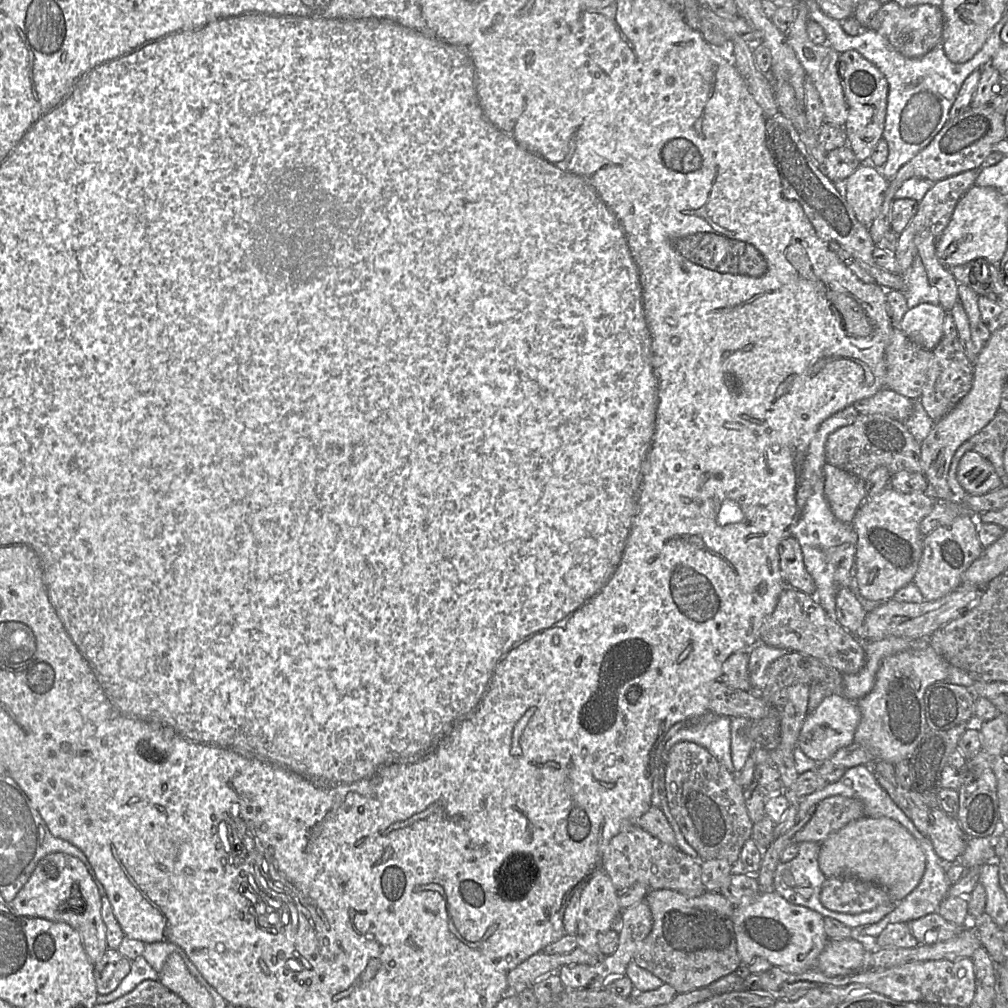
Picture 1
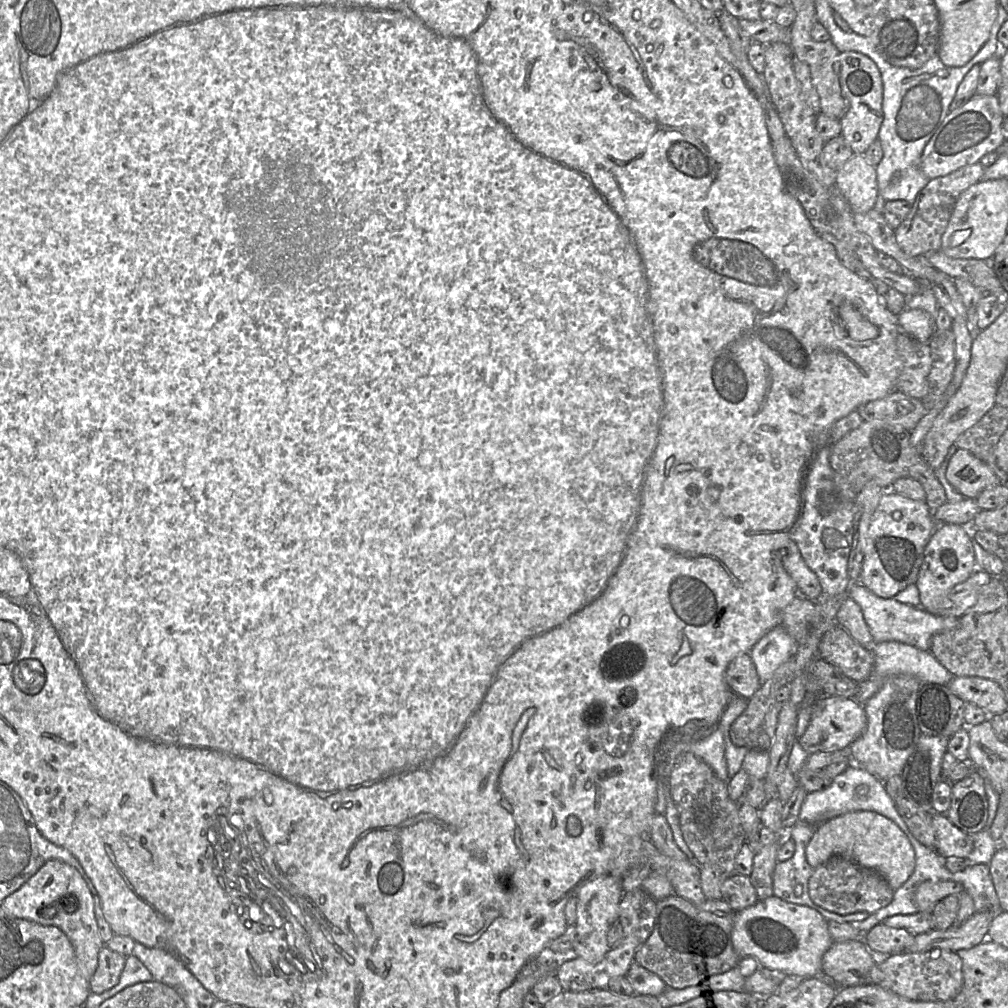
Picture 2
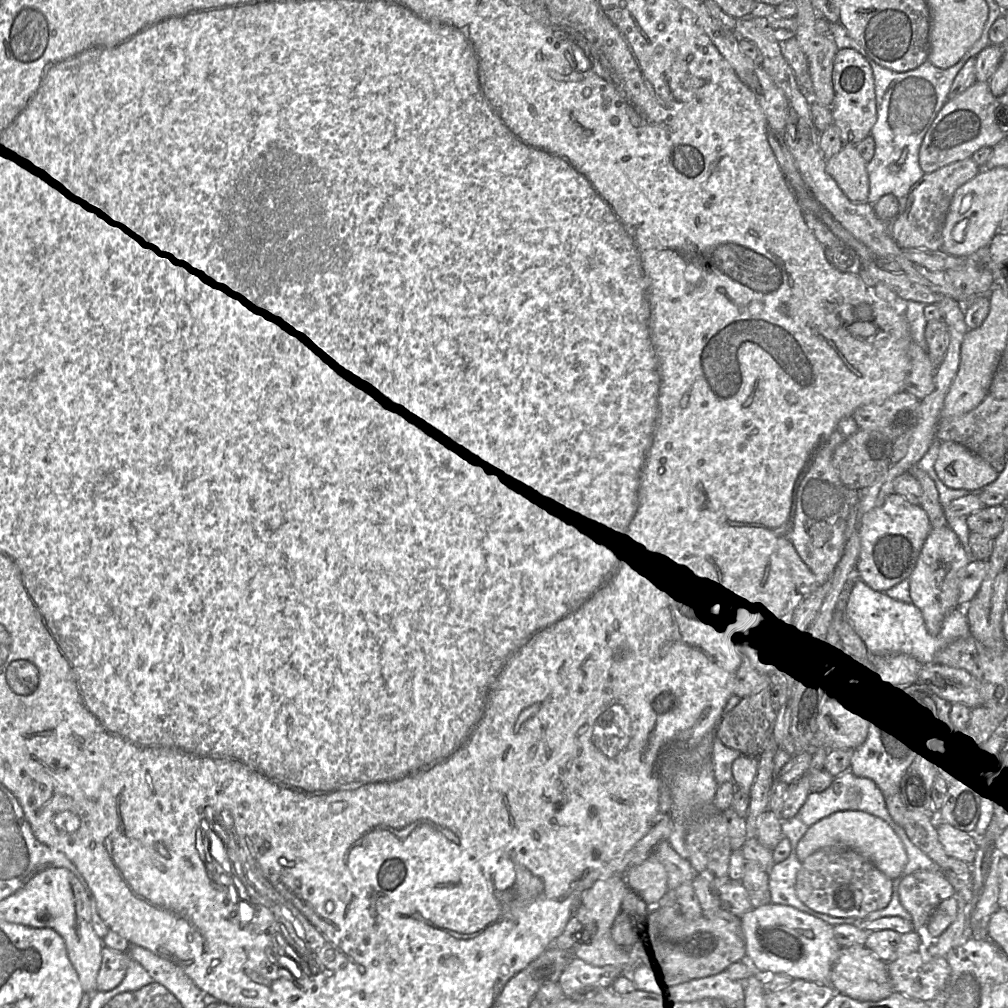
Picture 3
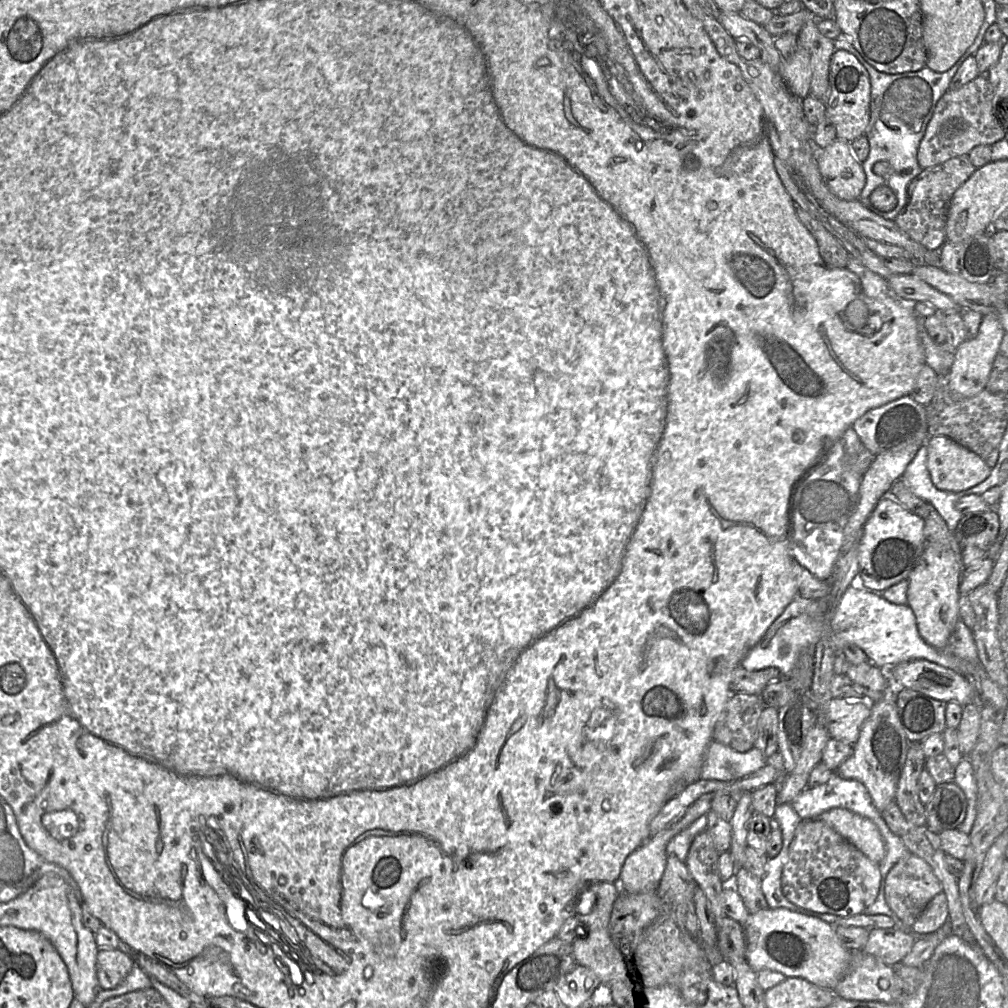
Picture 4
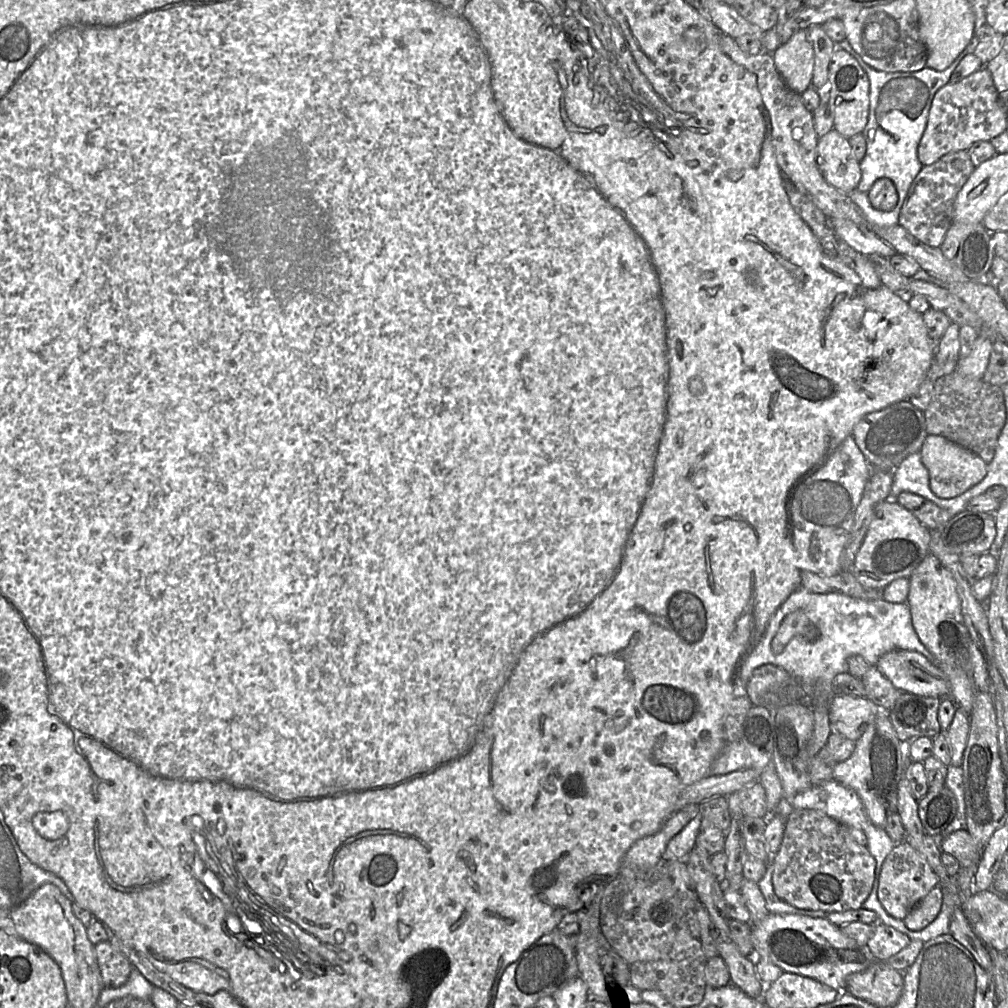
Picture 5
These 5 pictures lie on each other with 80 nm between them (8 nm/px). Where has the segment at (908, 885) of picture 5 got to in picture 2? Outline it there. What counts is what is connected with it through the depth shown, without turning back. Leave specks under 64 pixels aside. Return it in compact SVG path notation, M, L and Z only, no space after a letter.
M927 880L917 885L914 891L914 902L919 912L932 912L936 904L950 895L964 892L963 885L950 880Z

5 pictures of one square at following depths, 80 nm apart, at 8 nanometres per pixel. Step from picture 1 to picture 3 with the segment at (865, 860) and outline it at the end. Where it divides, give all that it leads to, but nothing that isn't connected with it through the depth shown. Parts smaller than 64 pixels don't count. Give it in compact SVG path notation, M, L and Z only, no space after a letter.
M859 810L837 811L809 826L807 832L802 836L797 844L797 857L800 861L803 861L815 851L830 845L844 845L855 850L873 862L878 869L892 880L901 878L908 861L904 845L893 828L883 819Z

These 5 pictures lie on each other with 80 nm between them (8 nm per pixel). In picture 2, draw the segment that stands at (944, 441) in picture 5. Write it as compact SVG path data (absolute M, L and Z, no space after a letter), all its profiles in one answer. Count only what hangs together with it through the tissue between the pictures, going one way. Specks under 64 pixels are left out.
M960 448L949 459L945 475L959 493L971 499L976 499L984 490L1001 484L985 462Z

